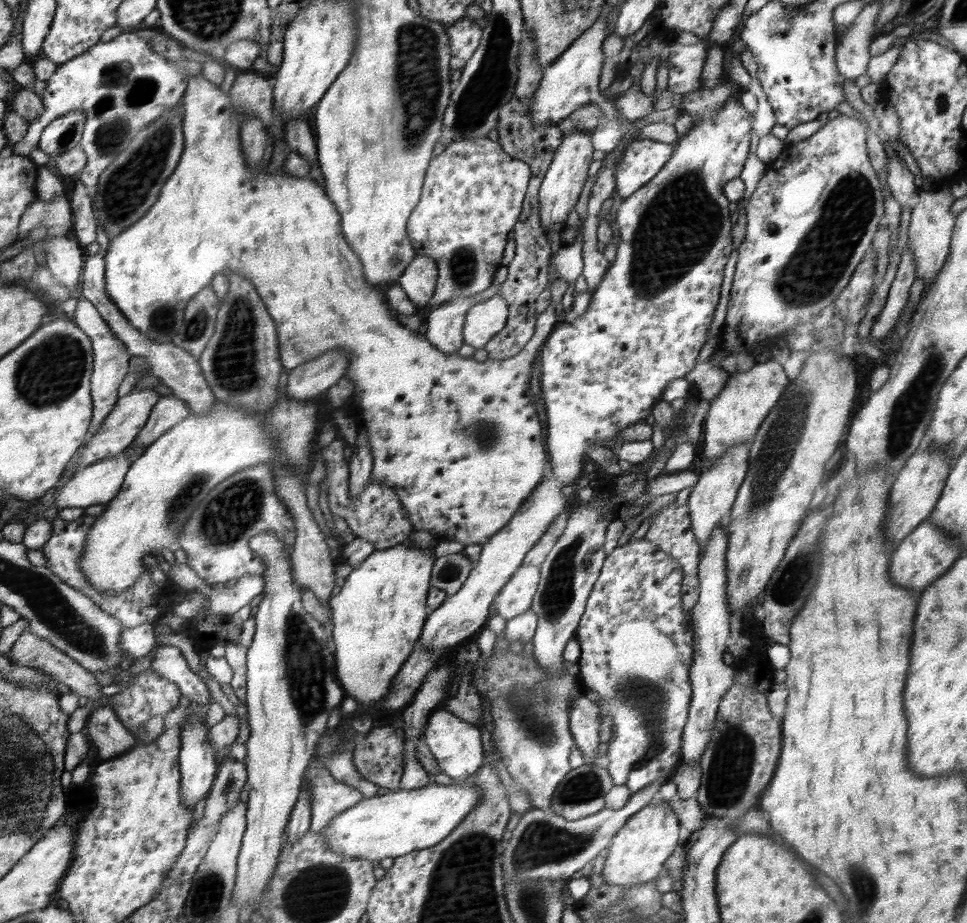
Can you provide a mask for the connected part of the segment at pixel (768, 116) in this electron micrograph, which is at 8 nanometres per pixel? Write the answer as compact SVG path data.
M758 77L750 80L747 89L754 93L757 98L757 109L754 112L754 122L752 122L752 144L750 144L750 154L755 154L759 138L771 133L775 121L774 110L768 102L766 93L763 91Z

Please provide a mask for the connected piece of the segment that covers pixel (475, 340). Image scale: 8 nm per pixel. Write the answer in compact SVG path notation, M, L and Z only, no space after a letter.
M496 294L475 304L465 316L463 341L476 350L483 348L489 340L505 327L509 310L502 295Z

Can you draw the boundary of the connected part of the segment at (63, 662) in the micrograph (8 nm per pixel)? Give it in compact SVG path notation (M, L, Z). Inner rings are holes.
M31 624L19 636L19 639L15 642L8 655L10 659L18 665L28 666L35 669L43 668L44 672L52 674L55 678L68 685L74 692L88 697L96 706L108 705L109 698L102 696L103 686L98 682L96 674L91 670L88 670L85 666L82 666L82 664L80 664L75 658L72 658L63 650L54 646L52 641L38 636L38 634L31 629Z

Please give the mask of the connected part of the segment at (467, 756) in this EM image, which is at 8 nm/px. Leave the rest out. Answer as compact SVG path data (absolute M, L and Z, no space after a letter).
M440 707L429 716L429 721L424 728L422 737L440 765L441 772L454 780L464 780L474 772L477 772L483 764L482 761L485 754L480 731L481 729L478 725L458 718L448 709Z

